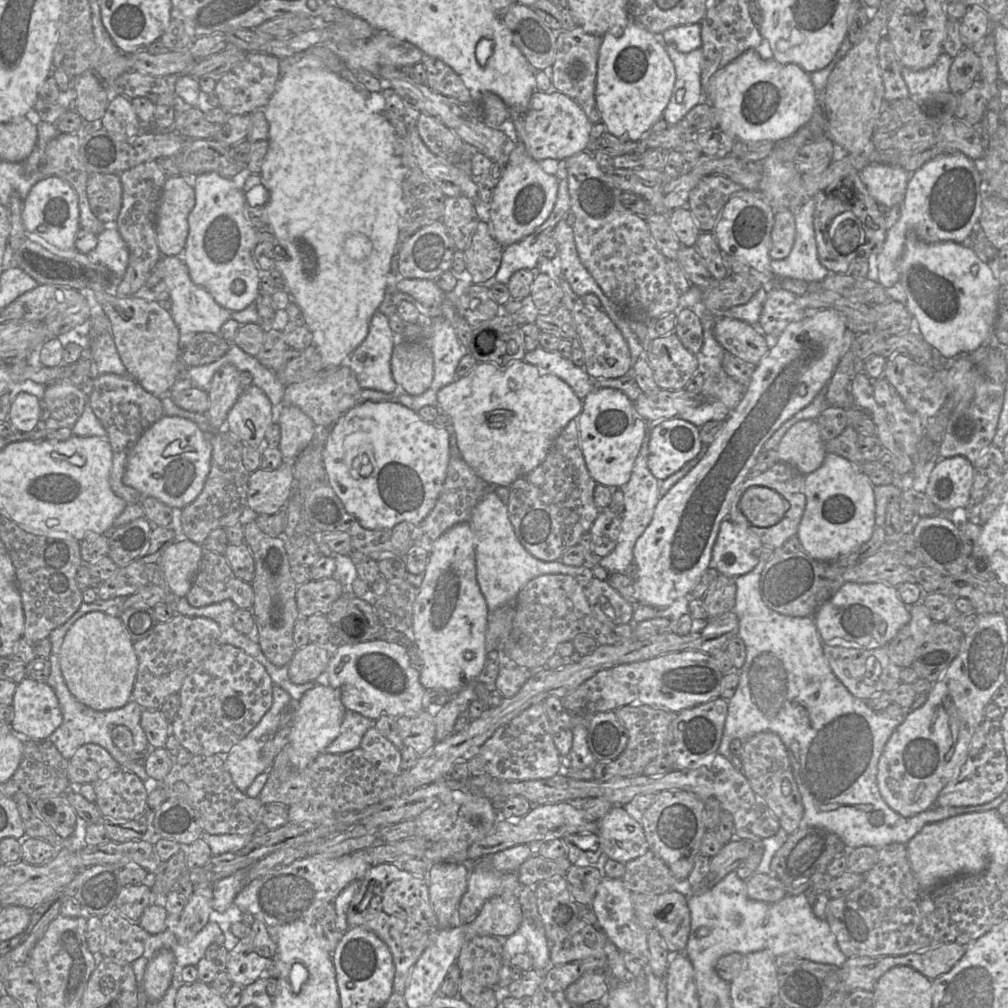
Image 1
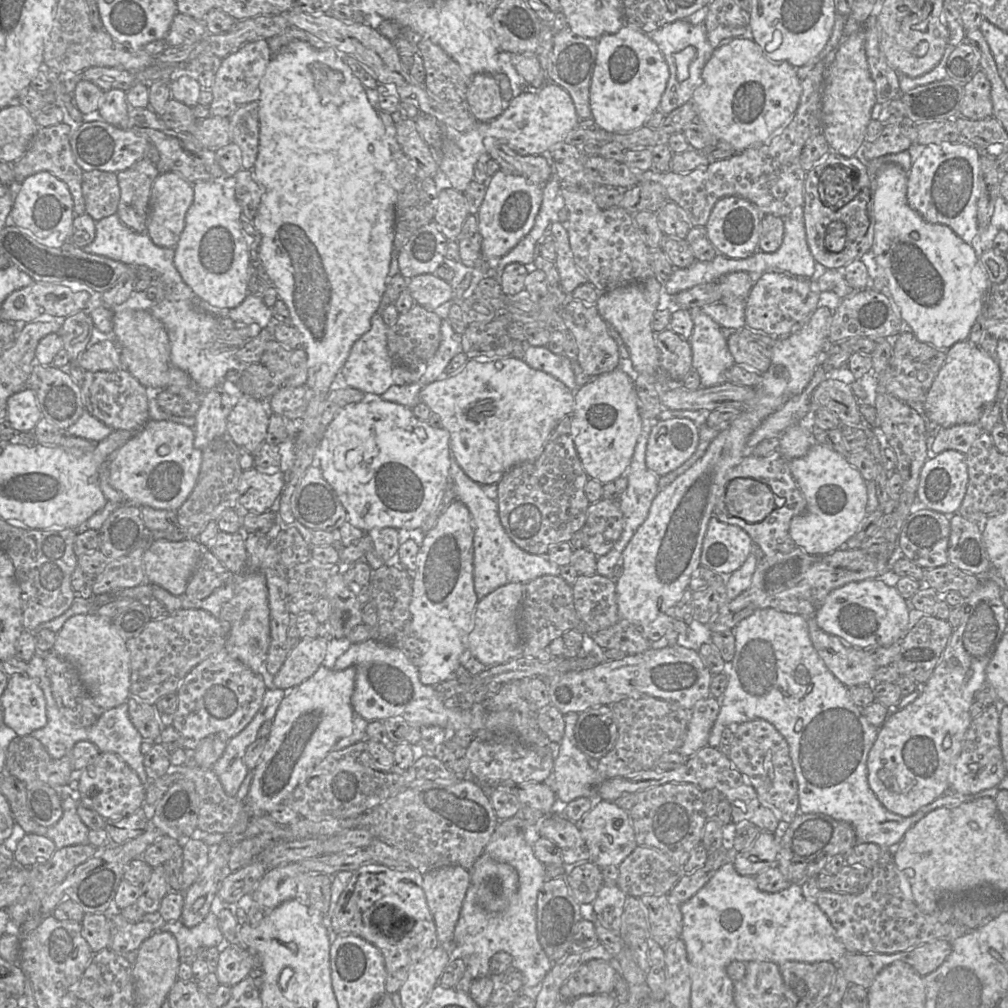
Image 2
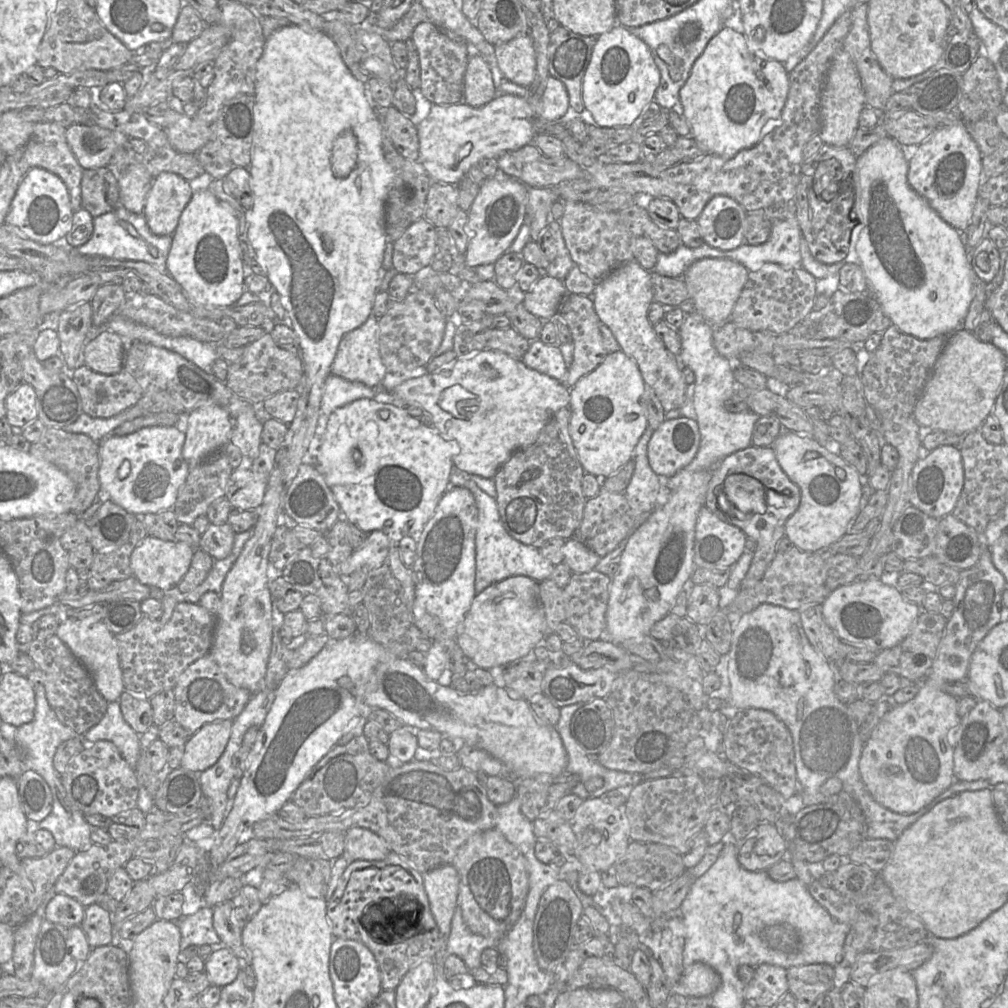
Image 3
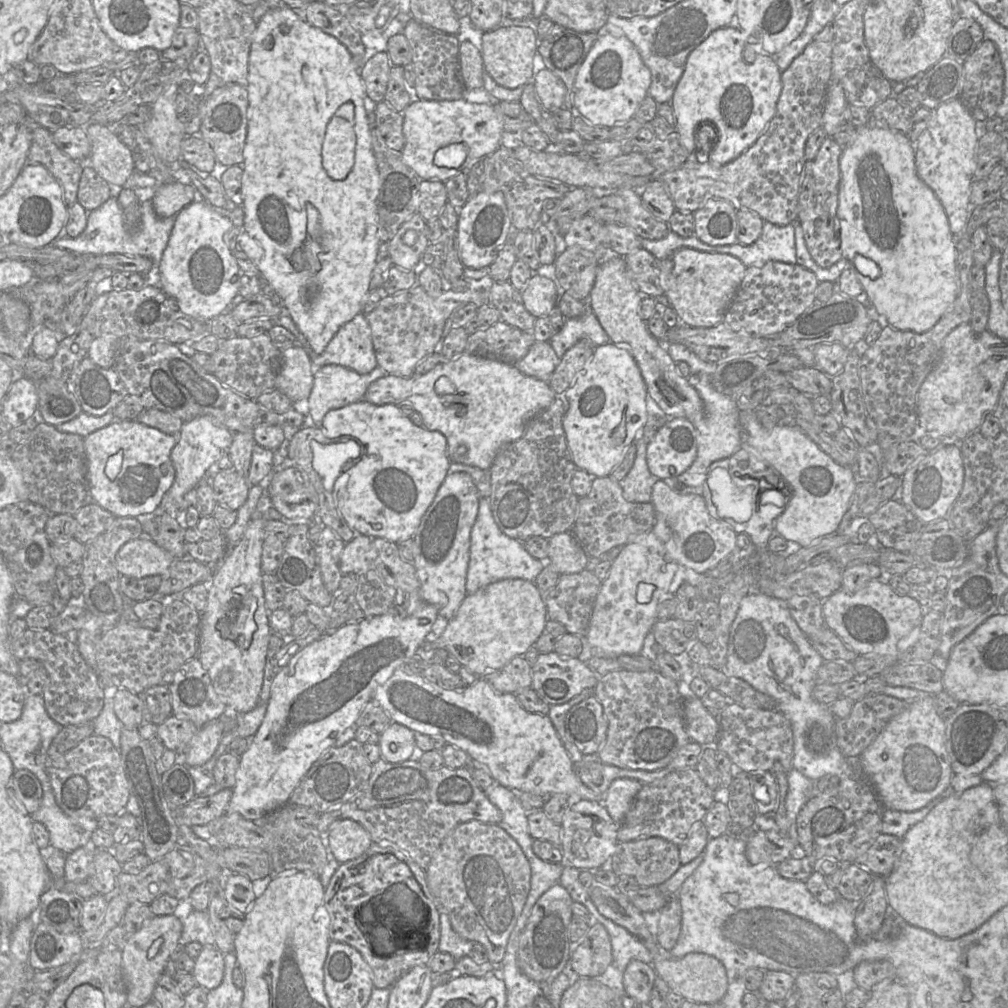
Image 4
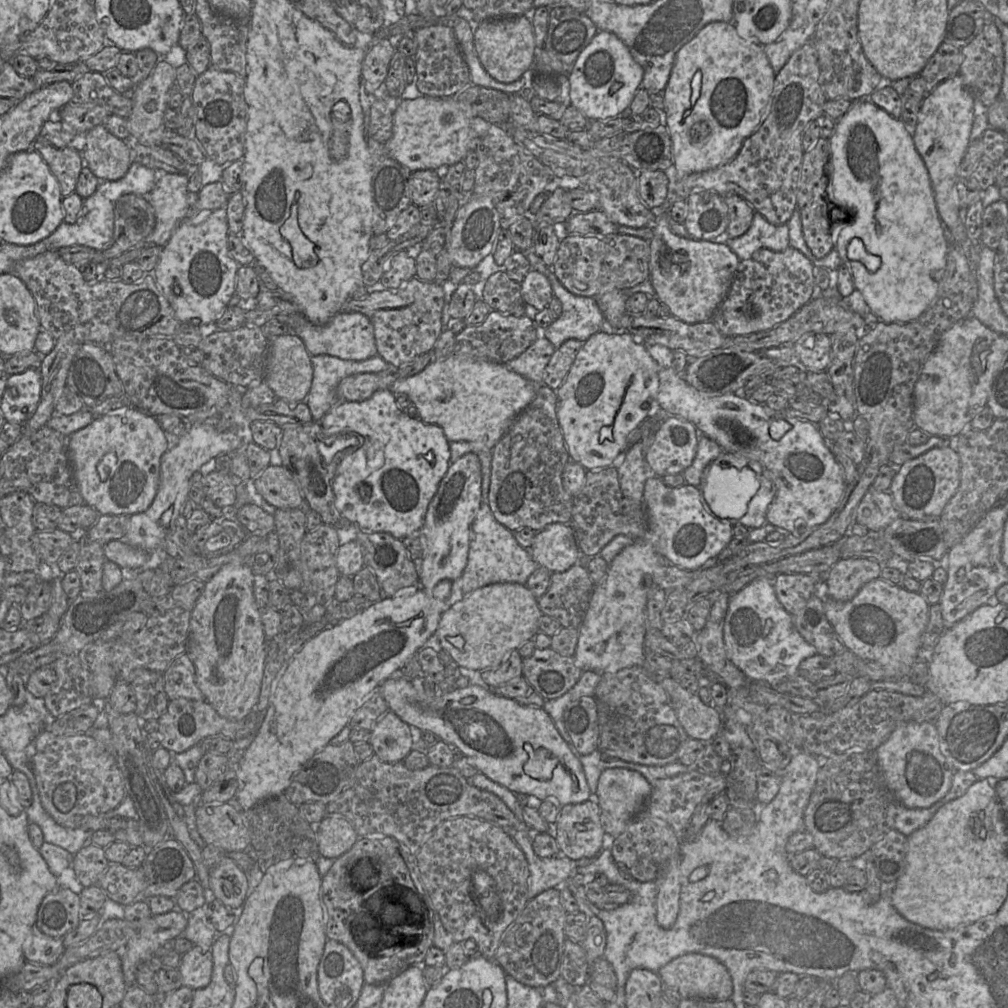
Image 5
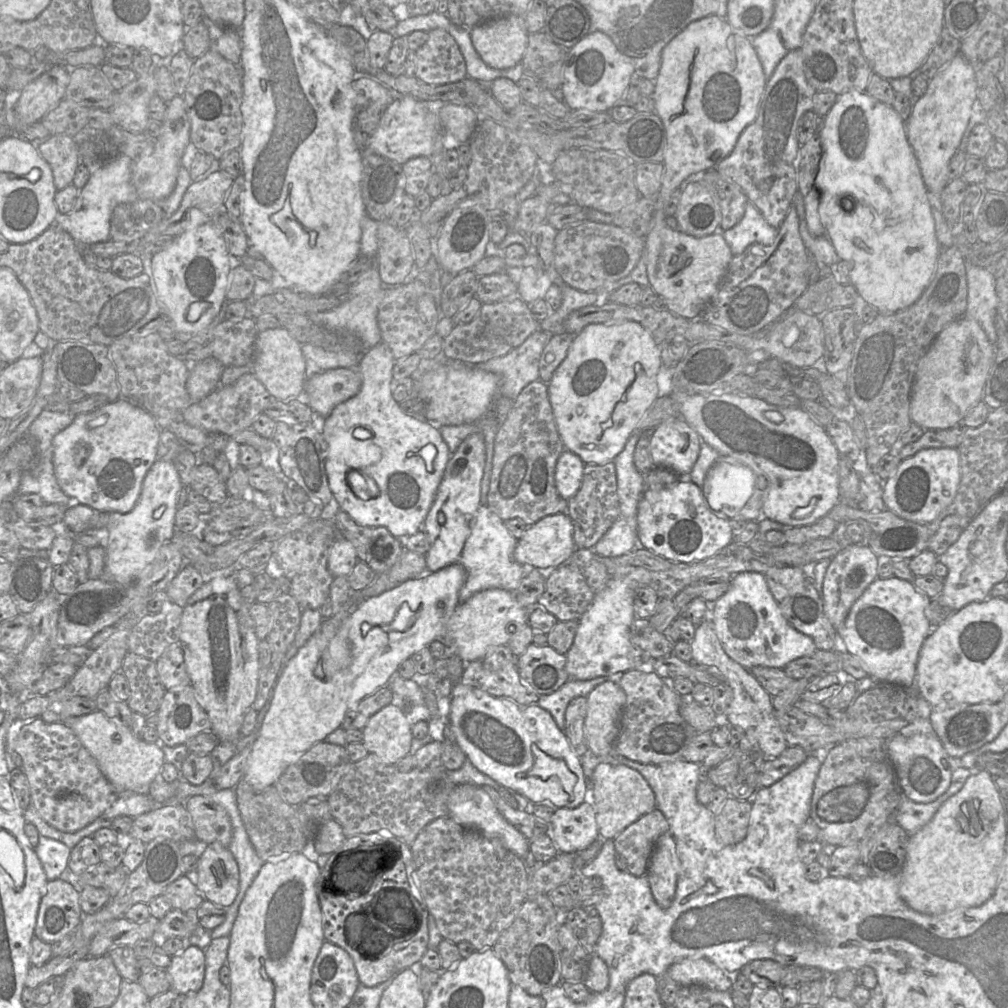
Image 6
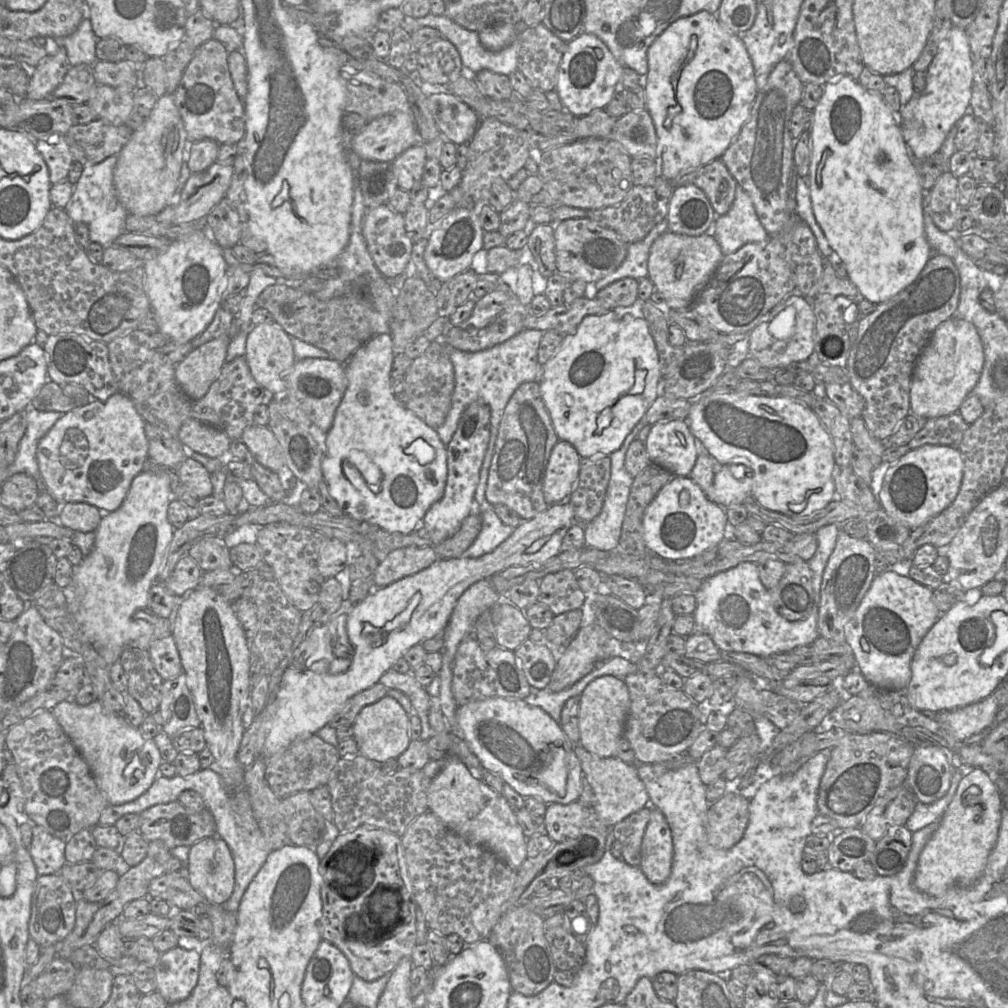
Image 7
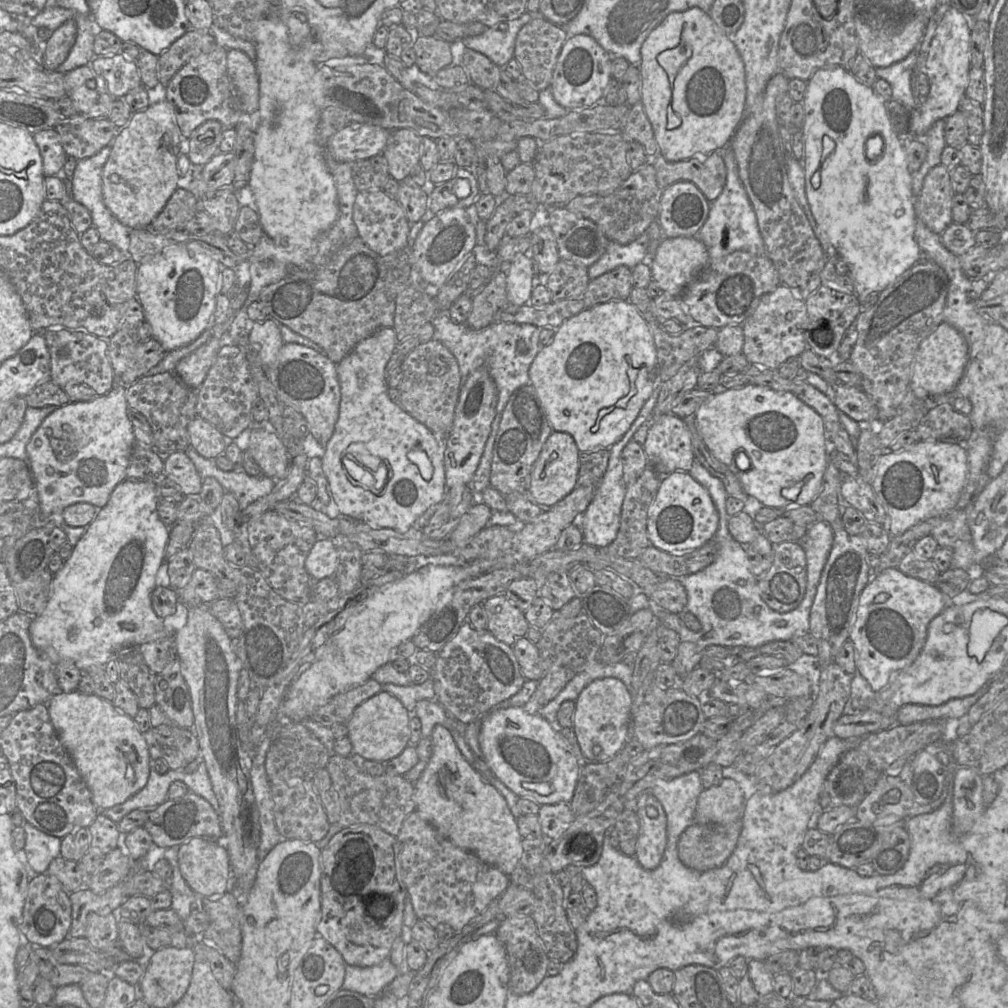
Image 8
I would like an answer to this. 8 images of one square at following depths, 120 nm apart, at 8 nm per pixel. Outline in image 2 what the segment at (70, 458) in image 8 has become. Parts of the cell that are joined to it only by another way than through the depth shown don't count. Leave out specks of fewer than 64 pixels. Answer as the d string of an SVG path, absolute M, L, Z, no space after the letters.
M148 420L109 459L109 483L128 503L177 511L194 489L202 450L194 446L194 429L164 420Z

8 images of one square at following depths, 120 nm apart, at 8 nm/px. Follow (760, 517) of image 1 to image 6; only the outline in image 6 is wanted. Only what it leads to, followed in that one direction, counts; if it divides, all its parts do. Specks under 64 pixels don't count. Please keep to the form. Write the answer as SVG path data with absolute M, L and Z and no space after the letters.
M721 462L708 472L709 493L705 500L715 511L728 506L741 509L753 494L756 475L744 465Z

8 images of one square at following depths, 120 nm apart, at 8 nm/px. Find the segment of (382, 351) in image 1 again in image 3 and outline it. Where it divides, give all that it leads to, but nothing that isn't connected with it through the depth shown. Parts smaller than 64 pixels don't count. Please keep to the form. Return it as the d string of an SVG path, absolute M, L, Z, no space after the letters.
M373 313L361 326L343 336L331 373L368 387L382 383L387 370L379 350L378 318Z

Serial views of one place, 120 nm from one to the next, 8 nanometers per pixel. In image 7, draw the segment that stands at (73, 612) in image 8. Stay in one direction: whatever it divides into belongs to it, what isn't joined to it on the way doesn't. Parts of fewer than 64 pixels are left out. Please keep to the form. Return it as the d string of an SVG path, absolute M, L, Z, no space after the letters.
M167 468L144 469L134 477L121 506L105 518L101 518L95 530L95 543L90 554L85 556L79 565L73 566L72 583L77 588L80 603L73 617L81 634L90 643L98 642L105 647L131 647L129 645L142 636L134 615L137 611L147 614L149 610L148 593L157 581L159 569L175 530L167 519L167 509L175 495L165 469Z

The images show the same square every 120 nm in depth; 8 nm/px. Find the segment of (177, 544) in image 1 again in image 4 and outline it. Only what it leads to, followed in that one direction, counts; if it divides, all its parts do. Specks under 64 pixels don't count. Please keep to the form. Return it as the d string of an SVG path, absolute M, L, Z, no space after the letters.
M142 537L125 543L116 554L116 567L120 575L132 578L165 573L174 556L159 547L150 537Z

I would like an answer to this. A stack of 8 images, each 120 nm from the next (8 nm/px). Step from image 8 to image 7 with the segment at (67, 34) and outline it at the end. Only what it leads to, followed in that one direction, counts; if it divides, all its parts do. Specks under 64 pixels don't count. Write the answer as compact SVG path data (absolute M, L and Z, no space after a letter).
M61 46L55 54L47 54L35 68L30 69L26 97L32 100L51 98L70 68L66 49Z

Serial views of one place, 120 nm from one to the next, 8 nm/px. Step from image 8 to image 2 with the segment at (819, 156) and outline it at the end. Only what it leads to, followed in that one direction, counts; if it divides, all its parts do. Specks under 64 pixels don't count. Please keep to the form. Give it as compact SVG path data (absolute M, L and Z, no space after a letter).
M888 163L880 168L877 172L871 198L871 221L873 225L873 241L871 245L871 253L876 261L877 268L880 270L880 275L884 278L886 283L886 293L890 297L892 304L898 309L904 325L907 325L913 335L920 341L929 344L936 349L947 352L955 343L968 340L971 328L974 323L980 319L983 306L991 287L991 283L987 274L981 264L980 259L976 256L973 248L965 243L962 238L958 237L948 226L942 224L933 224L925 221L921 215L913 210L907 202L907 181L908 173L905 172L901 166Z

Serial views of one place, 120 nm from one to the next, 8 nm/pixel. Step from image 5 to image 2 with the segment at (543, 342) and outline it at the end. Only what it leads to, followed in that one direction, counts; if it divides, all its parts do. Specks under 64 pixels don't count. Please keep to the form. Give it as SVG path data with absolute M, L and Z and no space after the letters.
M526 344L522 360L531 368L552 375L570 390L579 389L576 385L571 362L564 354L554 354L546 346L534 347Z

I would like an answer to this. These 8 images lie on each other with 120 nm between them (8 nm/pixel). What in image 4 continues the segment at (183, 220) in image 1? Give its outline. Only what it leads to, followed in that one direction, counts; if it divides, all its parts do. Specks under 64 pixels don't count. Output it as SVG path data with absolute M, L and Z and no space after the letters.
M177 180L158 185L151 199L155 213L161 218L176 216L194 201L195 190L193 184L186 185Z

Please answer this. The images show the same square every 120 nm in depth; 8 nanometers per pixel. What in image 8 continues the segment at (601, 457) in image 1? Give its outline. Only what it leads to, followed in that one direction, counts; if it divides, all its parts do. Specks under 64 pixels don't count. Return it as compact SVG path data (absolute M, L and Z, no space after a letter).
M612 300L596 304L592 307L586 307L578 314L565 320L555 329L552 342L539 350L529 368L530 383L533 385L537 393L553 431L570 434L580 452L592 451L595 447L604 447L609 449L615 442L622 438L637 418L645 402L651 396L656 383L656 375L657 352L653 335L647 322L641 316L637 308L628 300Z

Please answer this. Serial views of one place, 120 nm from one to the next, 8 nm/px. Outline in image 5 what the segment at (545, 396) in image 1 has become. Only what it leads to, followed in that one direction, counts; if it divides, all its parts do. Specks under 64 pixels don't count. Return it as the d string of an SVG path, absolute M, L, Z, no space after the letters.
M452 354L441 360L432 360L425 369L410 377L399 377L396 369L390 367L378 373L366 372L347 376L339 383L337 394L341 401L364 401L379 389L389 389L393 394L403 393L417 407L420 419L427 424L440 426L449 442L480 442L492 450L517 416L534 399L538 385L540 384L533 384L504 364Z

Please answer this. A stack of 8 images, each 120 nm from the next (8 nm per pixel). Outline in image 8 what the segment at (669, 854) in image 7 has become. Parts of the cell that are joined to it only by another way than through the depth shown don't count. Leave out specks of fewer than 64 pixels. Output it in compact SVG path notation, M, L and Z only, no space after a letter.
M650 791L638 796L635 811L640 824L635 857L645 870L651 871L660 865L667 845L667 817Z

